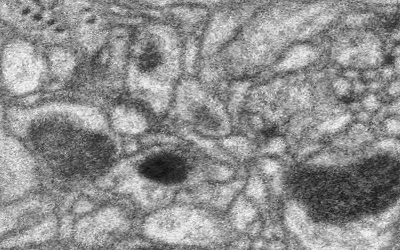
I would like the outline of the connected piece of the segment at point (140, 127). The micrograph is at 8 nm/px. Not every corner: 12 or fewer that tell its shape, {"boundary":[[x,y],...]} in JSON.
{"boundary":[[132,105],[110,107],[112,131],[140,137],[148,117]]}

